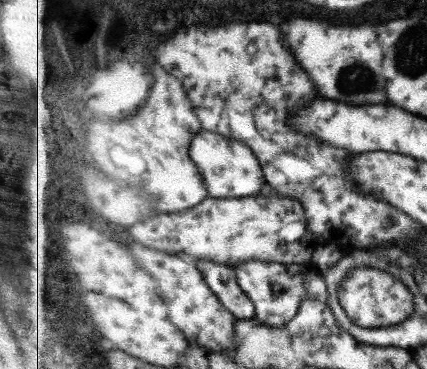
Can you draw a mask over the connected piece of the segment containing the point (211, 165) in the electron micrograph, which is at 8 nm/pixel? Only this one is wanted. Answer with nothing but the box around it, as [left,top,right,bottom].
[190,129,267,198]

